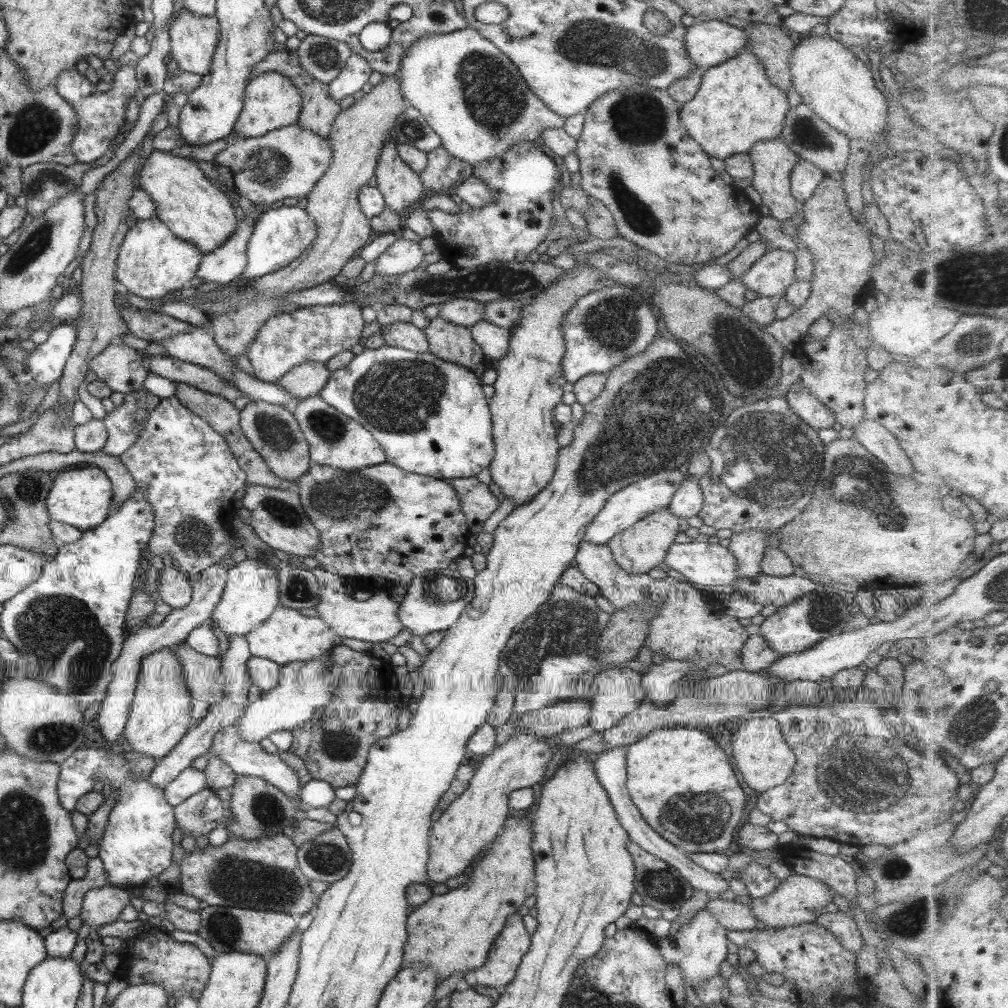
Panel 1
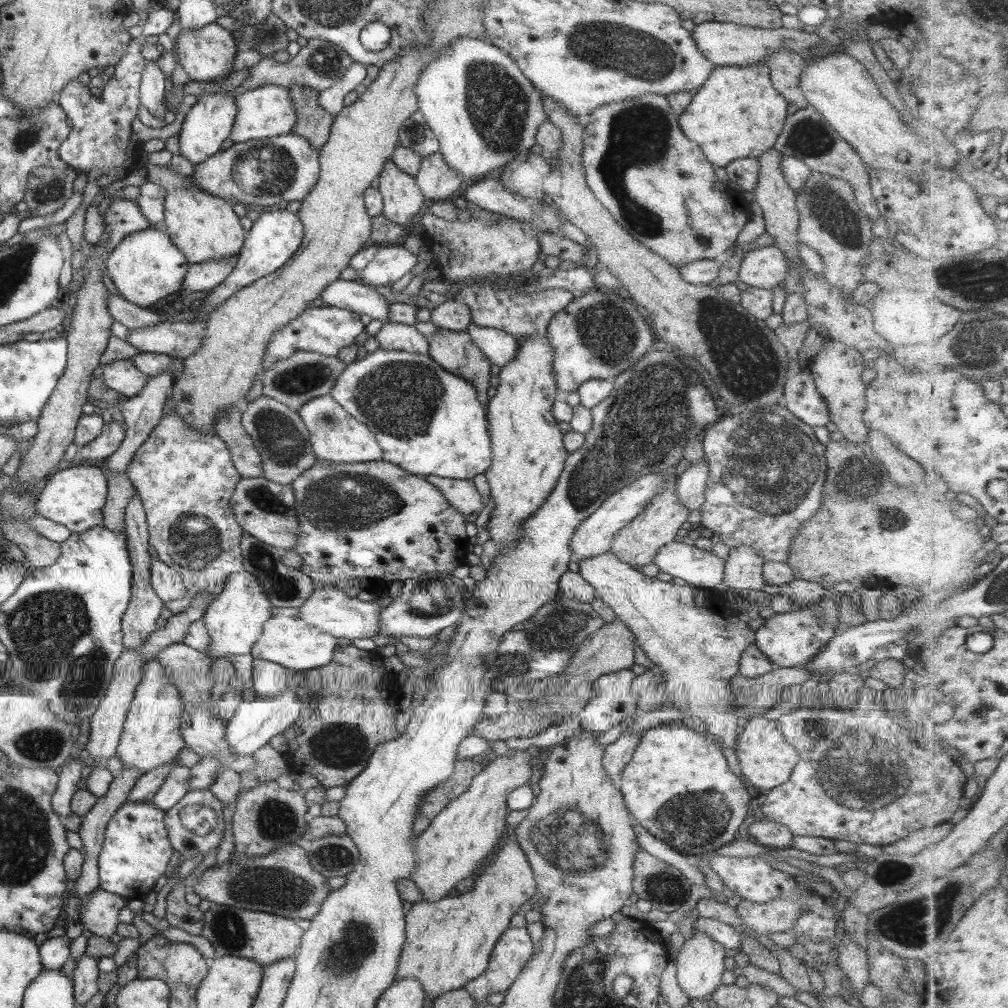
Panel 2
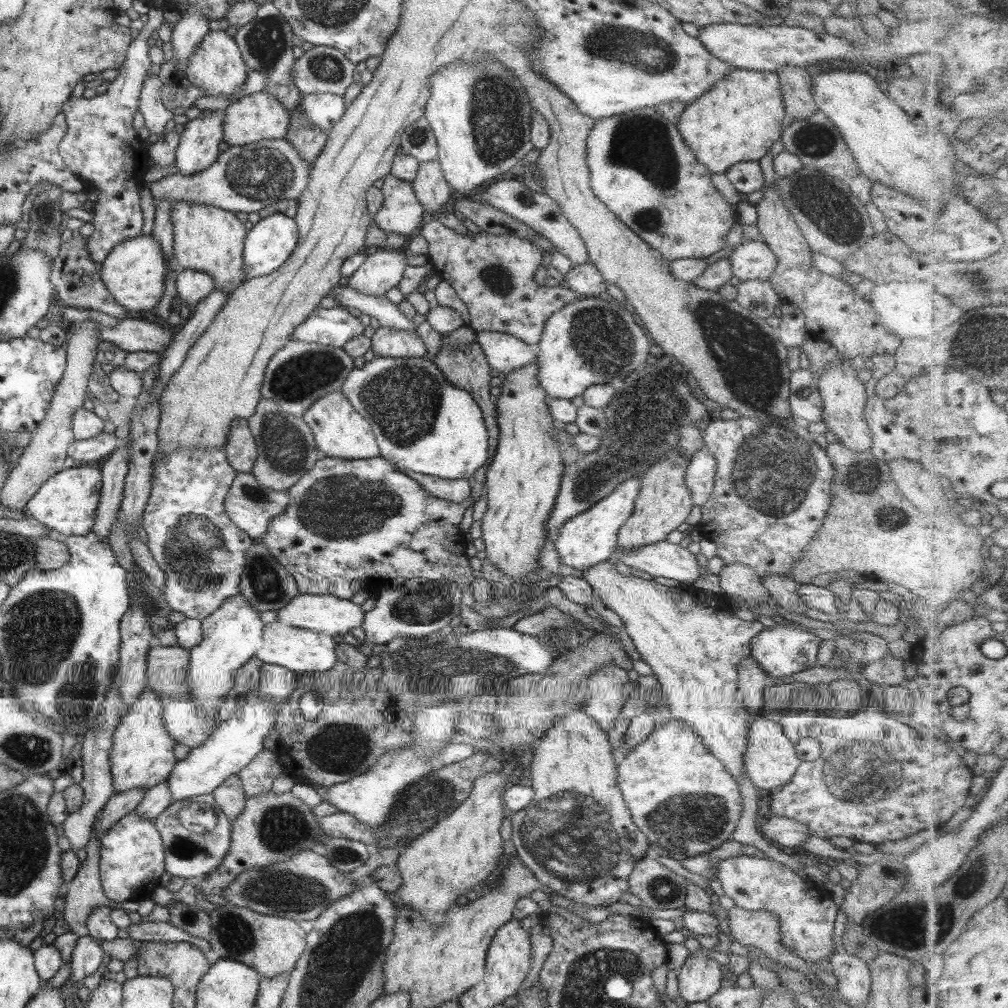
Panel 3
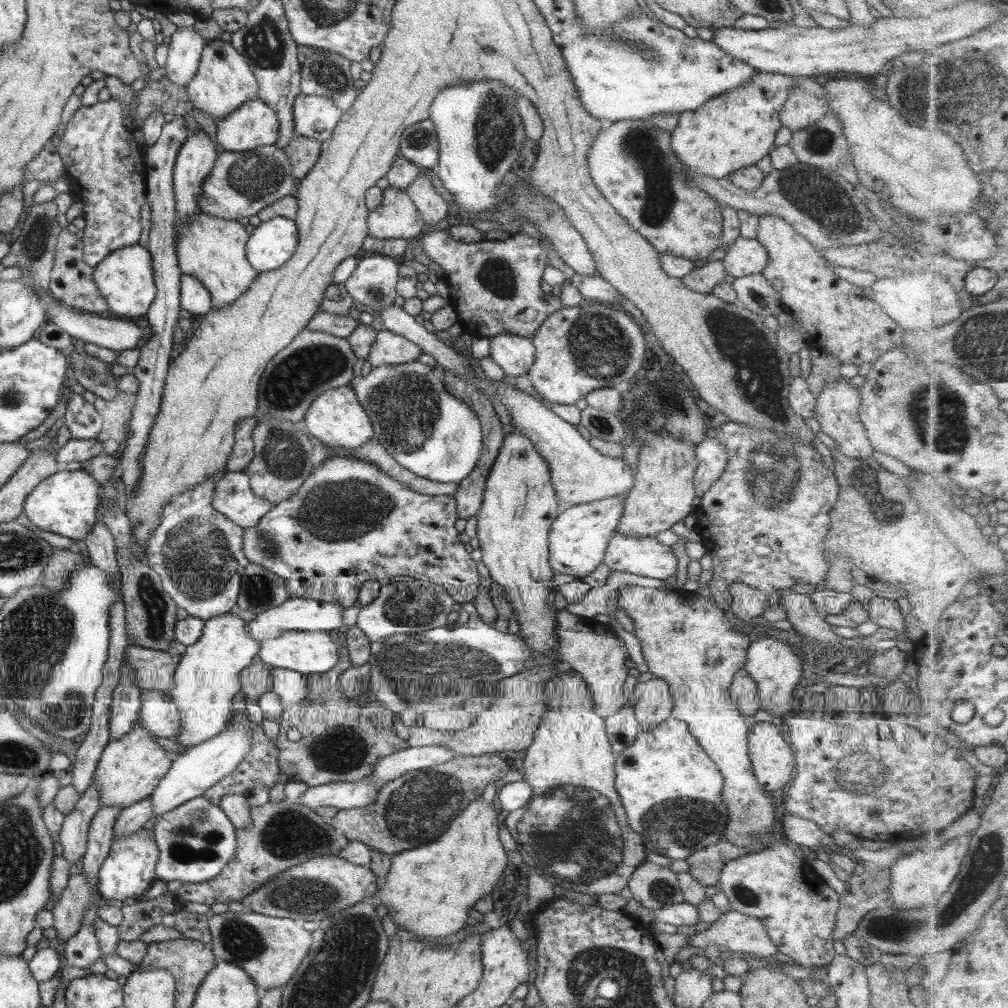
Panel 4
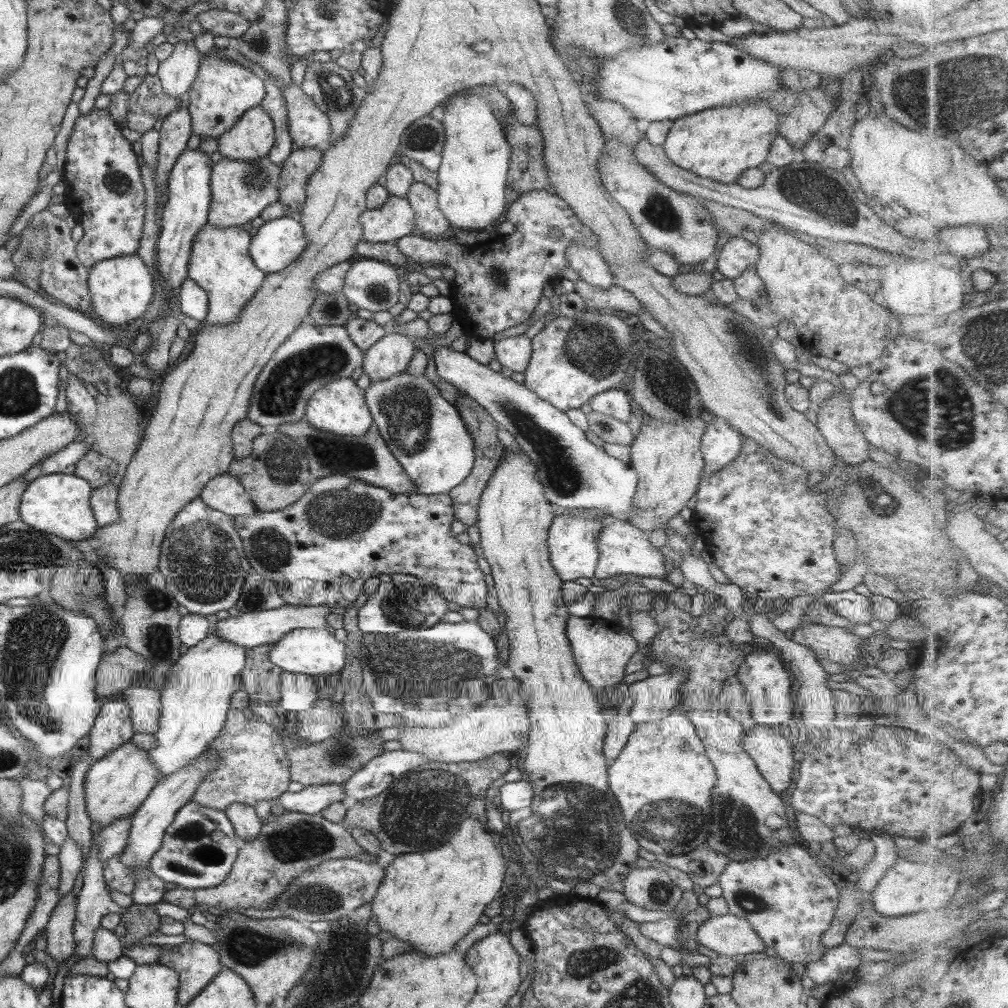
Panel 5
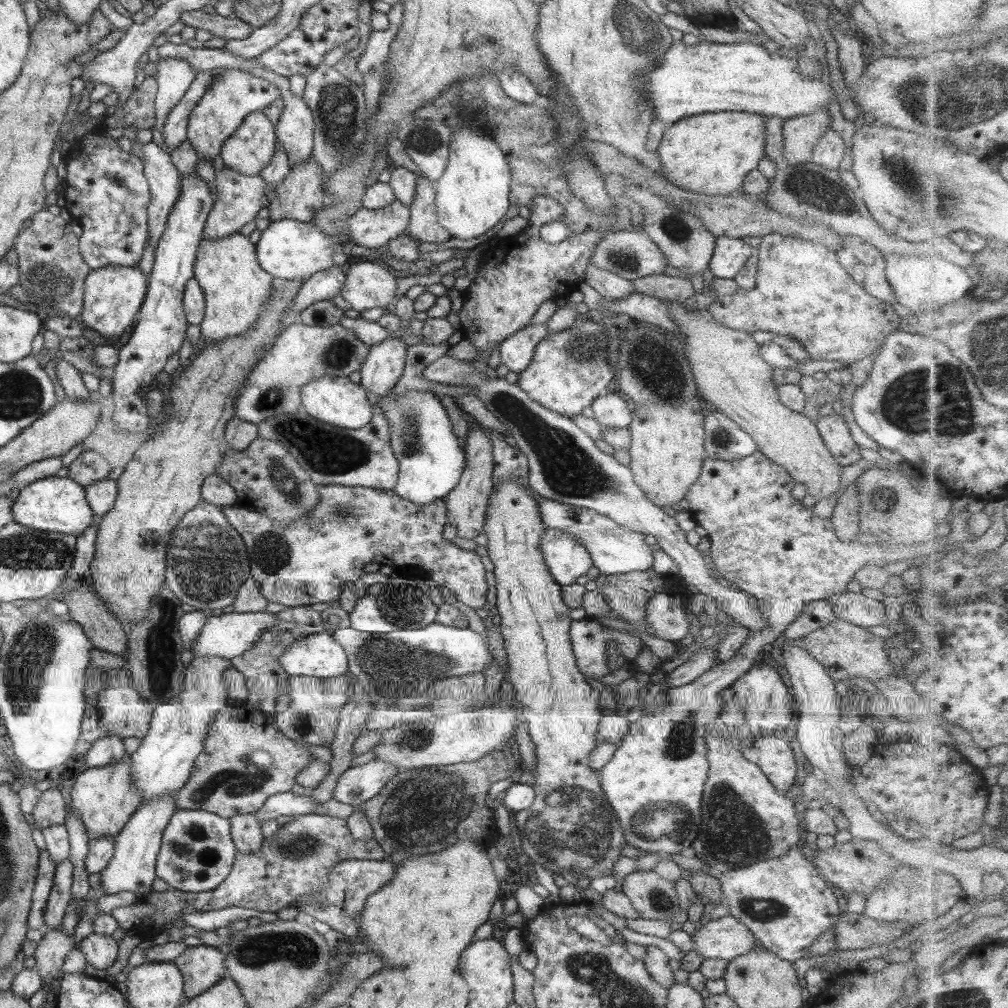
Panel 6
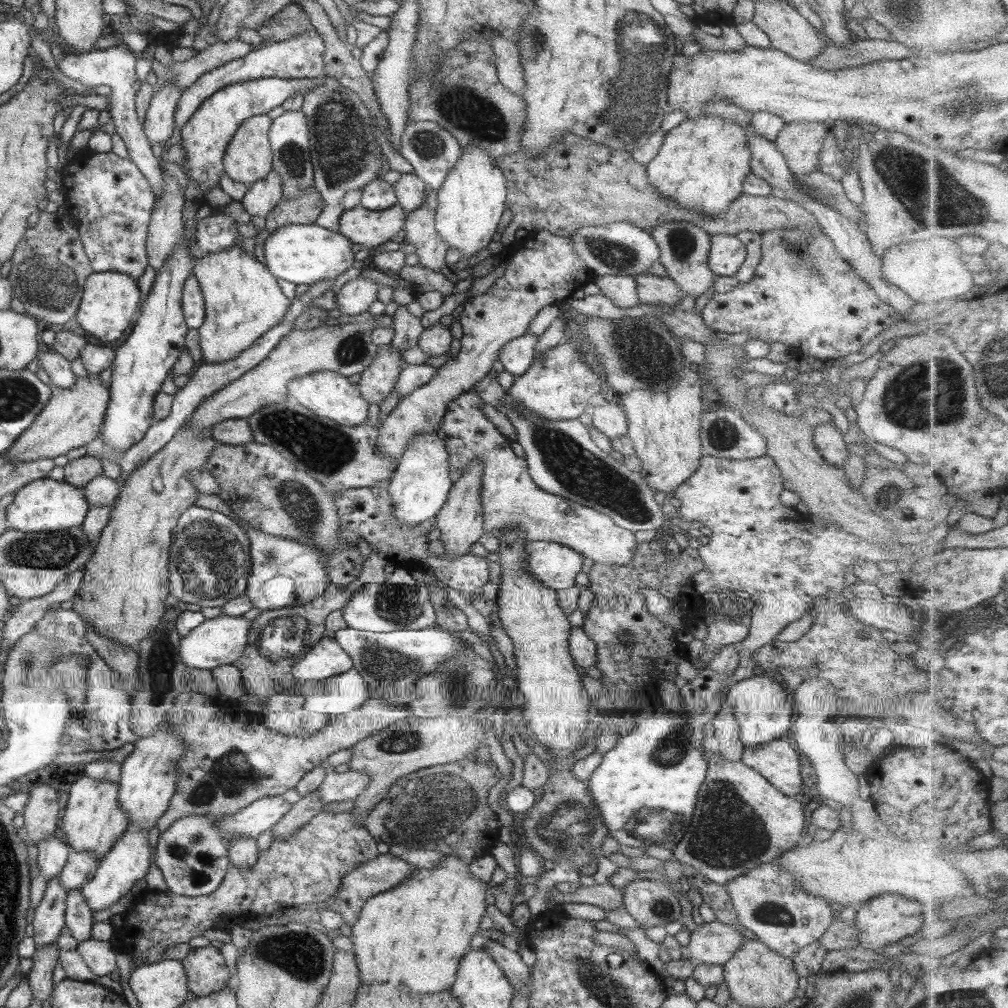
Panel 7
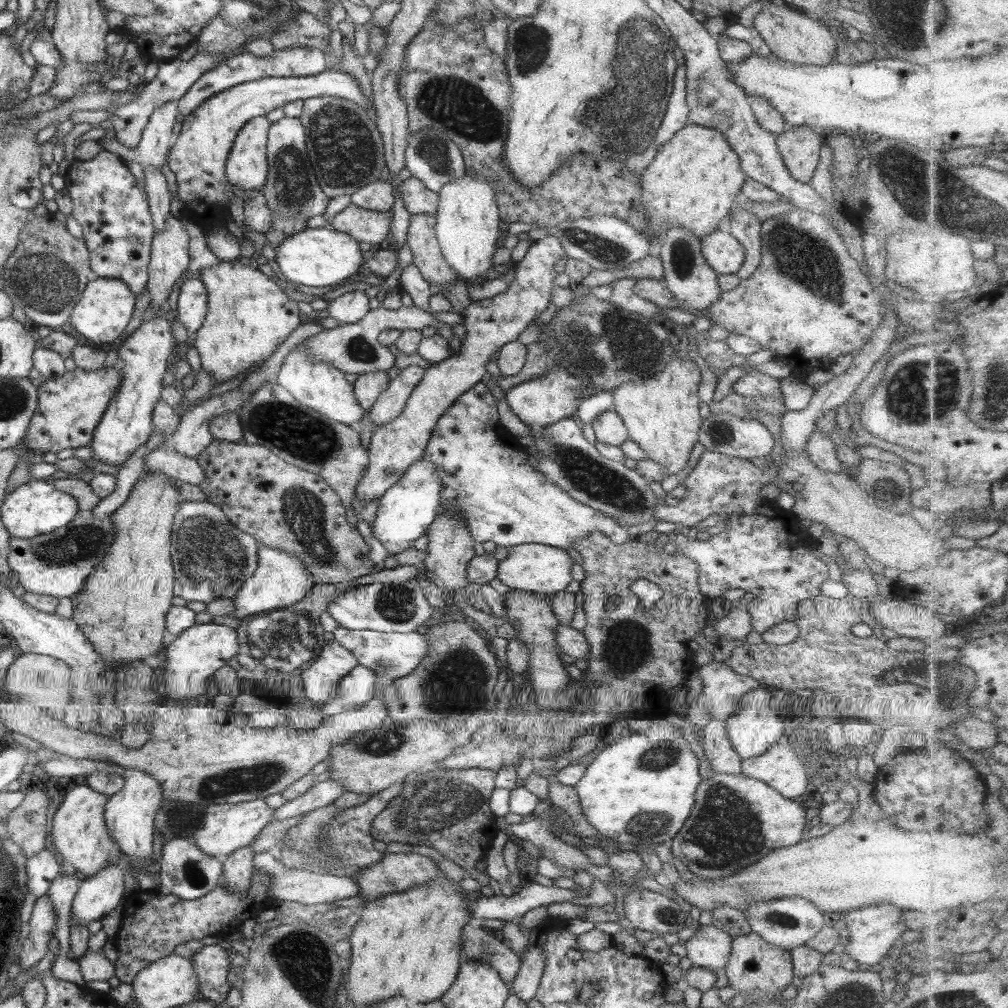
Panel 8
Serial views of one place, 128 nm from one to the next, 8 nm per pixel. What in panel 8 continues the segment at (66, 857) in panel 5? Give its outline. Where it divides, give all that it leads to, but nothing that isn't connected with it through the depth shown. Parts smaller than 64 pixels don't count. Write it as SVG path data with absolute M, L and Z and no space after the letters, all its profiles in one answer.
M46 894L35 900L29 919L29 933L18 952L20 972L35 966L48 951L47 942L55 936L55 909L50 906Z

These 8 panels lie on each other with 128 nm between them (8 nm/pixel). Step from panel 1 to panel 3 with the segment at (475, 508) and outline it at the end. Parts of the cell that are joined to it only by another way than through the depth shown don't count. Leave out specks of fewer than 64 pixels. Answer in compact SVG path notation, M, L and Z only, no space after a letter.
M401 469L405 476L411 476L425 492L440 498L456 503L465 503L469 506L469 482L466 479L445 480L443 478L430 477L425 474L411 474L410 471Z

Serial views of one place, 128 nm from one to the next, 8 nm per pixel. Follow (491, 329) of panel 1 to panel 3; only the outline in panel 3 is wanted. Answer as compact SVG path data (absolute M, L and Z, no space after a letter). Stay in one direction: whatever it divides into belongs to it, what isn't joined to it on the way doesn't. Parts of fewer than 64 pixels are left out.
M475 332L475 342L481 347L490 368L502 376L536 358L533 346L503 332Z

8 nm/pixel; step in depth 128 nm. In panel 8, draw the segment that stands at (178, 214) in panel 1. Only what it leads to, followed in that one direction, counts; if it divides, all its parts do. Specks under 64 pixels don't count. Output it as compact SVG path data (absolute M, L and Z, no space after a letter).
M239 258L218 260L213 267L203 268L197 279L206 289L207 306L201 326L193 333L193 344L200 356L200 368L217 382L259 366L300 324L297 301L285 295L275 280L241 264Z

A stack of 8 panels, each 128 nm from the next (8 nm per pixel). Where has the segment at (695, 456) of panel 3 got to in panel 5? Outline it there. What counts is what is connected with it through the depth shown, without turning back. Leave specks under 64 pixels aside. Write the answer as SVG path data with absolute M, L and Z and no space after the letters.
M706 416L706 428L699 450L703 459L702 476L711 475L727 466L741 448L741 437L724 419Z

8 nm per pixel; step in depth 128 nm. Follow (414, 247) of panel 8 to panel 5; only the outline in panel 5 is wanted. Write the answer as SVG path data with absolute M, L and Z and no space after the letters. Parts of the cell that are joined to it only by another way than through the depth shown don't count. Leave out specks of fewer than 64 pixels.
M414 181L409 186L406 200L413 210L415 228L421 232L421 236L442 238L449 224L438 210L436 192L429 186Z

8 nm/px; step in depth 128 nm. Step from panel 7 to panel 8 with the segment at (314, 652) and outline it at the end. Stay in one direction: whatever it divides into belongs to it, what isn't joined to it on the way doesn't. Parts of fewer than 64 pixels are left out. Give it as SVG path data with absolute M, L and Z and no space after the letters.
M334 641L331 644L325 642L317 656L317 660L309 667L300 669L300 678L304 697L313 703L313 705L323 705L330 700L336 700L339 680L346 676L356 665L357 660L347 651Z

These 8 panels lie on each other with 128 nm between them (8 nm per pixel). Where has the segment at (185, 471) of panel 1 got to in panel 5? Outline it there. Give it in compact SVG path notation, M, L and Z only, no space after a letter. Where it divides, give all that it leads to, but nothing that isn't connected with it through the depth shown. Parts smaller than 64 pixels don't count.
M199 495L191 502L187 502L169 522L169 526L166 526L165 538L159 544L159 556L157 557L159 557L157 572L161 573L165 586L173 598L181 606L187 608L187 613L203 617L212 614L223 616L228 608L235 606L243 580L249 574L254 573L243 554L242 542L234 527L234 518L209 508L202 498L199 498Z

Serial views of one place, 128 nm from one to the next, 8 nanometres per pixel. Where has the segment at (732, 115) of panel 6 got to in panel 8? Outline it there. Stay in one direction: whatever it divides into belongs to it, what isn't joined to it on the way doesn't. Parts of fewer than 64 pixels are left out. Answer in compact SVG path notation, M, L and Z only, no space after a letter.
M691 124L677 130L671 140L657 148L655 157L639 175L640 212L646 217L647 225L640 233L648 239L663 234L669 228L678 227L689 230L695 238L701 239L717 230L719 221L728 216L731 206L740 199L740 189L747 179L740 170L739 162L735 152L716 129Z

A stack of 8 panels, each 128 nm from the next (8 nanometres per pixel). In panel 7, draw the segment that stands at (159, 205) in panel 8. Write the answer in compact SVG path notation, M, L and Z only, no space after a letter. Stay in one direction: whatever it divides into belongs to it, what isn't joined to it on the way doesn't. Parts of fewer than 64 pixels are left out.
M118 41L112 47L91 49L87 53L79 53L77 55L67 51L61 60L57 62L56 67L62 74L71 78L71 80L80 82L85 86L96 87L101 86L101 84L107 86L110 120L113 122L115 133L123 139L129 155L127 156L128 160L144 176L154 199L159 199L164 192L162 170L160 170L157 160L153 157L153 150L151 150L149 142L147 142L135 112L134 98L136 90L133 89L133 84L137 82L135 76L136 59L135 52L127 44Z

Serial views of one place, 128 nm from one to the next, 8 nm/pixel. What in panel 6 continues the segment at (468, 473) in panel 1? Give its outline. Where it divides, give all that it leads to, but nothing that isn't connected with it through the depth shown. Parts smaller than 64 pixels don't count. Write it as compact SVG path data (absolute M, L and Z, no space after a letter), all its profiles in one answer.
M389 388L385 394L377 397L375 405L385 416L389 429L389 444L398 462L397 483L393 492L415 506L425 506L429 502L442 500L458 483L465 469L464 448L459 446L453 436L451 424L445 408L431 392L407 390L401 396L395 396L395 390Z

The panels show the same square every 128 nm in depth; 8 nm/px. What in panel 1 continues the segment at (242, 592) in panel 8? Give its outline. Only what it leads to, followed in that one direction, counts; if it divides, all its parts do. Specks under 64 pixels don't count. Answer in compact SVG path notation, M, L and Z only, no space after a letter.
M310 461L309 468L305 471L305 474L297 478L296 486L303 512L307 514L311 524L317 528L319 534L319 547L317 547L317 551L313 553L313 558L321 564L321 568L323 568L325 572L337 575L341 580L341 584L348 591L368 588L367 584L375 581L381 581L387 591L396 584L406 588L409 586L409 583L411 583L411 579L419 576L421 572L446 568L451 562L455 562L463 555L463 549L466 547L467 536L469 534L466 518L463 512L461 512L459 496L455 494L455 490L443 479L408 473L389 463L381 463L375 466L367 466L363 469L348 471L334 469L333 467L325 465L318 465Z

